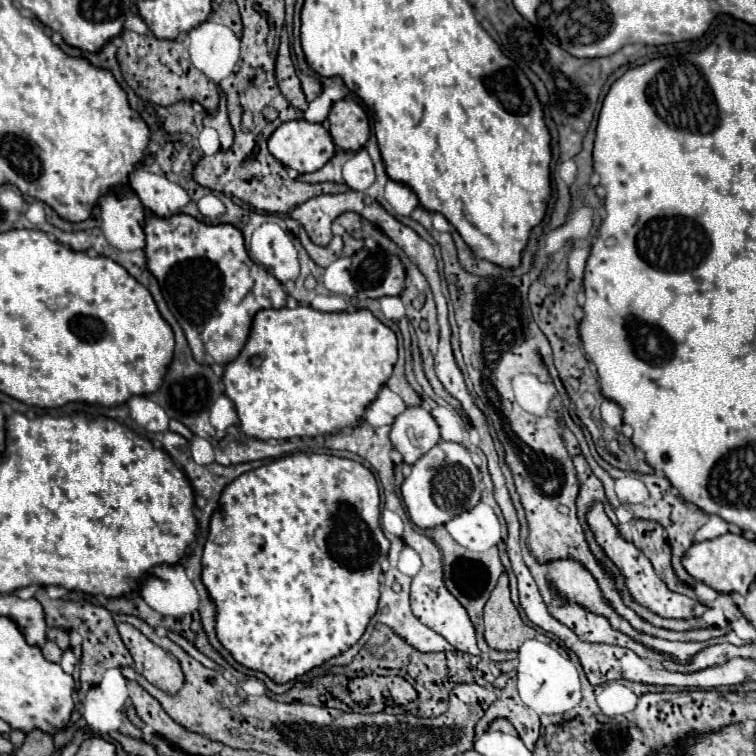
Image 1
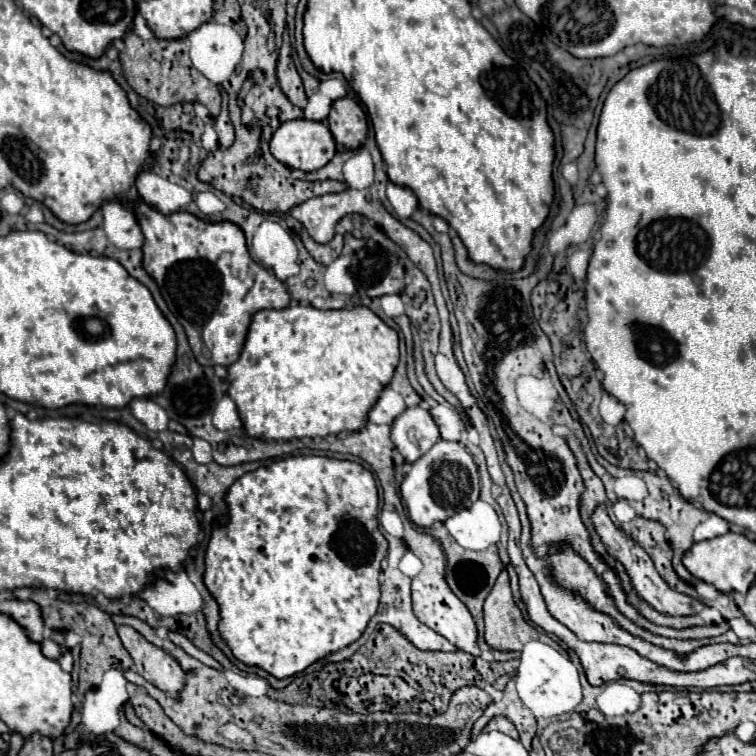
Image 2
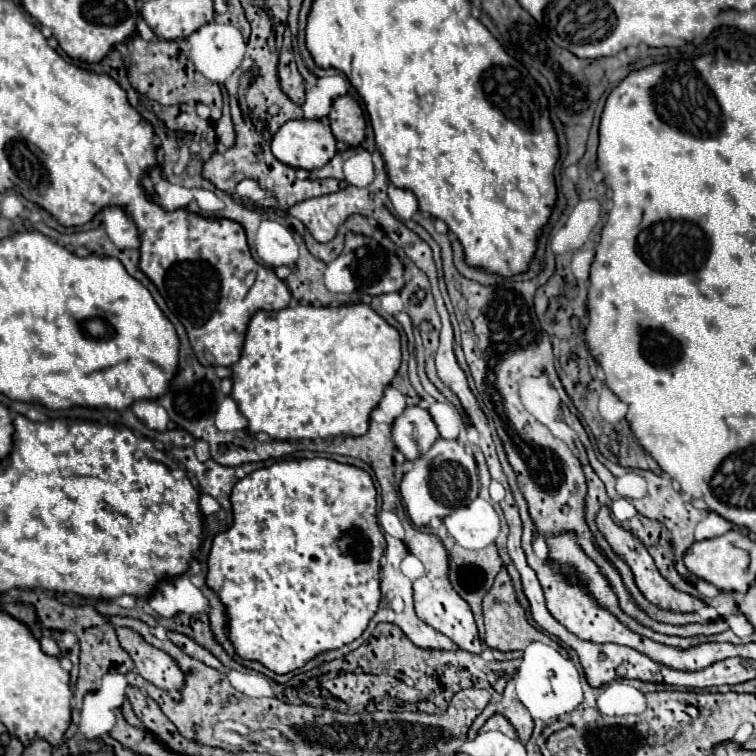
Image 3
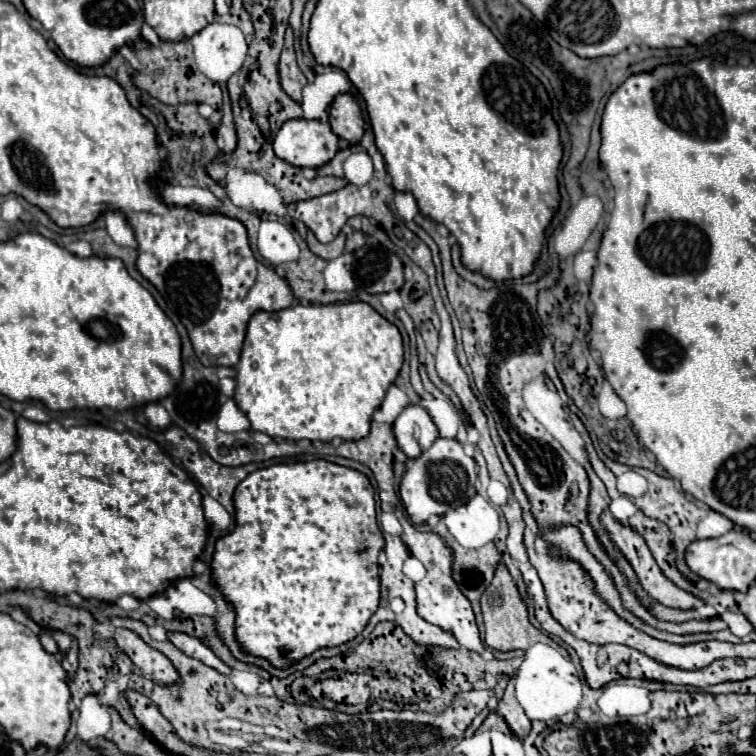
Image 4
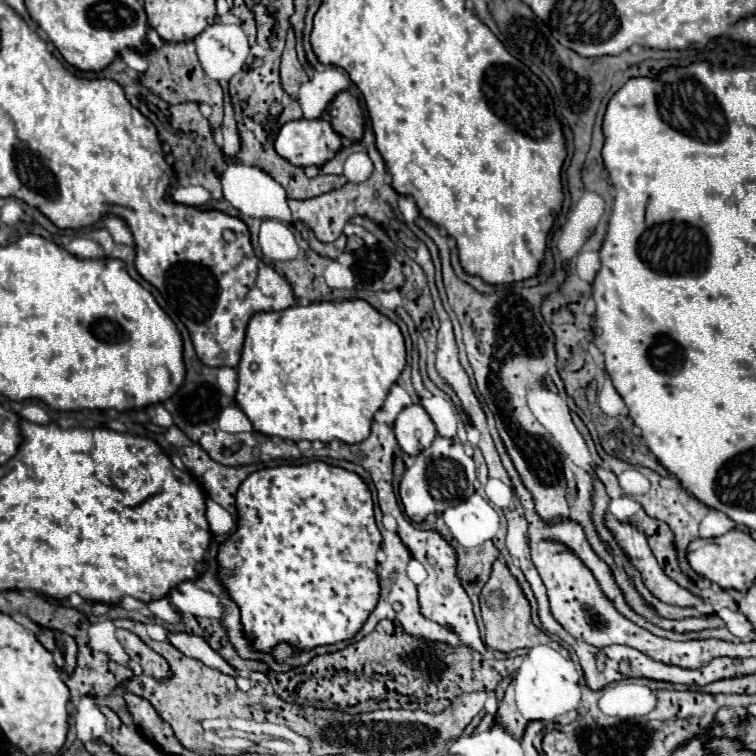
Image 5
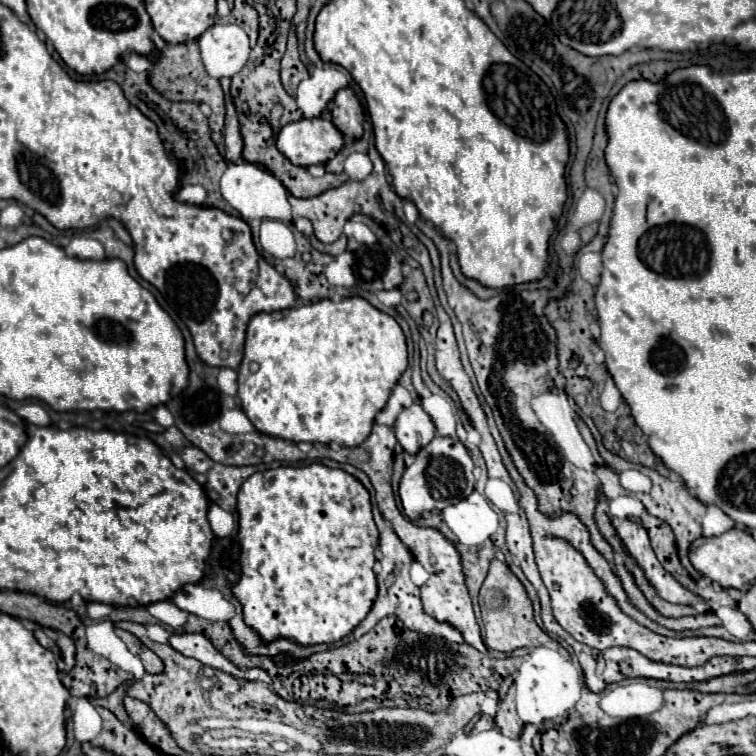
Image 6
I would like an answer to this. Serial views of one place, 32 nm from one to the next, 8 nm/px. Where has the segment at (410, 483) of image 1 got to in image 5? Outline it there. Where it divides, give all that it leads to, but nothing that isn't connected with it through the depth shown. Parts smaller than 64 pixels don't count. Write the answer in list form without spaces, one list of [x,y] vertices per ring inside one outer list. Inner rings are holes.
[[[436,436],[434,442],[414,458],[414,464],[400,480],[398,492],[406,516],[412,522],[422,522],[428,514],[444,512],[448,506],[456,506],[458,502],[466,500],[474,492],[474,470],[474,460],[464,452],[464,446],[458,438]]]

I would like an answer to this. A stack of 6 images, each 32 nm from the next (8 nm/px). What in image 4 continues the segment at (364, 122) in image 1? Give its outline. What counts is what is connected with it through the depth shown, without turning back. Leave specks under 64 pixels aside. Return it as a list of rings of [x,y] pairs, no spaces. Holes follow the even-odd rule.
[[[338,94],[332,102],[330,110],[330,126],[336,136],[356,144],[364,134],[364,118],[358,102],[350,94]]]

